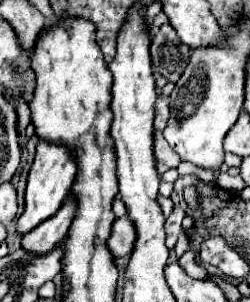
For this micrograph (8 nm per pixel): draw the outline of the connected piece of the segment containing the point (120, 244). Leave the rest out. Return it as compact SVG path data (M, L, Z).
M120 217L112 223L112 233L106 241L110 253L114 257L124 257L130 255L134 249L134 225L130 217Z

